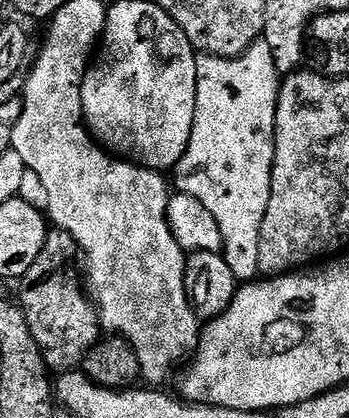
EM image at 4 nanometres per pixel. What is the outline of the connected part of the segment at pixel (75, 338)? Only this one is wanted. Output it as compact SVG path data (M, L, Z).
M49 231L42 254L34 258L34 266L30 266L18 281L18 303L26 314L30 334L34 334L34 342L38 342L44 364L56 374L83 365L84 357L102 336L100 313L82 287L81 269L80 272L76 269L76 259L79 261L81 256L80 248L70 234Z

